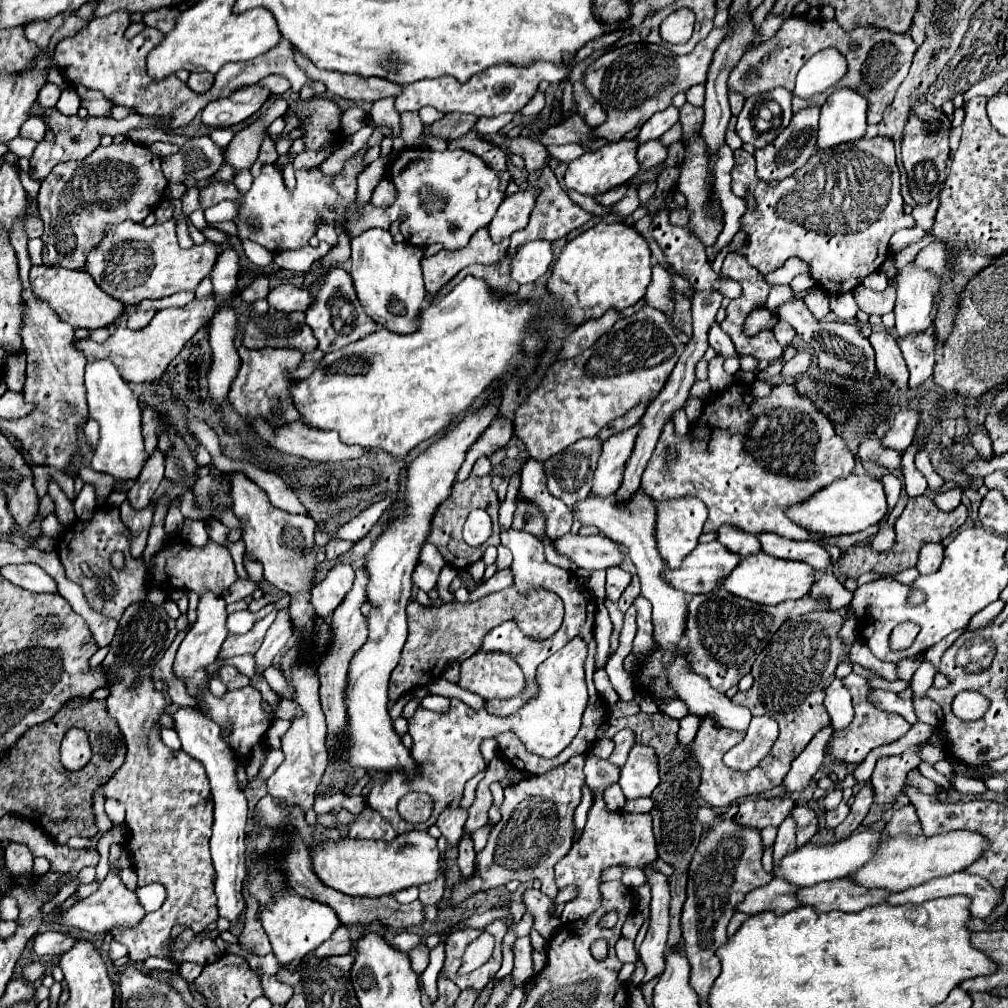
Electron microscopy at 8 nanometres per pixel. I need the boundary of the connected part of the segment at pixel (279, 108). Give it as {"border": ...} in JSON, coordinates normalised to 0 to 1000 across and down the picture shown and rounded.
{"border":[[[283,96],[271,98],[271,102],[265,106],[265,110],[255,116],[251,122],[241,126],[239,130],[233,132],[231,140],[223,148],[223,164],[229,164],[233,168],[231,184],[237,191],[245,191],[251,184],[251,174],[249,174],[249,164],[255,160],[255,152],[259,146],[259,140],[265,134],[267,124],[279,116],[285,108],[287,100]]]}

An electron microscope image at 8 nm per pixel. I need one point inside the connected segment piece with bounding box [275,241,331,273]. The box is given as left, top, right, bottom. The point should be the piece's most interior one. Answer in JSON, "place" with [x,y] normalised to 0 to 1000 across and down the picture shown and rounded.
{"place":[298,258]}

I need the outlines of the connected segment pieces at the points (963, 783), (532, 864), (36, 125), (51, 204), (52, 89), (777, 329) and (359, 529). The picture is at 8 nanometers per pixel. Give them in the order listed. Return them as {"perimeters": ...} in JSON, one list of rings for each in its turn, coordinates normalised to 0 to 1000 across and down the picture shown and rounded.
{"perimeters":[[[[947,768],[943,772],[945,780],[953,787],[970,789],[978,786],[979,782],[974,774]]],[[[570,749],[561,759],[547,763],[541,769],[519,773],[501,781],[501,793],[497,797],[499,811],[487,822],[481,842],[473,846],[469,868],[457,870],[457,874],[449,878],[447,888],[441,892],[443,900],[455,898],[473,884],[503,878],[509,872],[517,876],[535,872],[537,884],[551,892],[555,882],[549,872],[549,860],[568,838],[568,805],[574,799],[576,779],[580,775],[578,759],[580,749]]],[[[29,116],[21,125],[19,134],[27,136],[27,138],[41,140],[45,134],[45,120],[41,120],[39,116]]],[[[124,138],[118,144],[96,146],[82,160],[55,164],[39,189],[39,209],[45,215],[45,231],[41,235],[43,263],[78,269],[84,265],[86,253],[102,239],[106,223],[116,223],[126,217],[138,221],[160,203],[166,178],[160,170],[160,158],[148,146]]],[[[45,82],[41,88],[39,88],[39,94],[37,94],[37,102],[41,106],[55,106],[57,98],[61,94],[61,88],[53,82]]],[[[771,318],[771,322],[767,324],[767,330],[769,330],[769,336],[775,340],[777,346],[783,344],[787,334],[789,334],[789,326],[783,320],[779,320],[779,318]]],[[[382,491],[382,495],[368,499],[364,505],[360,505],[354,513],[350,513],[348,517],[344,517],[342,521],[338,521],[334,525],[334,529],[330,531],[330,535],[346,535],[346,537],[356,537],[376,515],[376,511],[390,499],[390,491]]]]}

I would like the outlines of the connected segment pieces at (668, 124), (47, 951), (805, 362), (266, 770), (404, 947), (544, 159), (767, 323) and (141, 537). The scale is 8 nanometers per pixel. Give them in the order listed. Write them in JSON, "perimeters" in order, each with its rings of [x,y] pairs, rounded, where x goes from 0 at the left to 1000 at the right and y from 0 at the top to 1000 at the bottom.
{"perimeters":[[[[664,104],[660,110],[650,112],[644,120],[640,120],[640,124],[636,126],[634,134],[630,136],[630,140],[634,144],[646,140],[646,138],[654,138],[662,128],[666,128],[670,122],[674,120],[674,108],[670,104]]],[[[49,924],[49,926],[41,926],[35,930],[35,943],[37,947],[61,947],[64,945],[64,941],[68,941],[72,938],[72,930],[64,928],[64,926],[55,926],[55,924]]],[[[795,350],[795,352],[791,352],[791,354],[787,354],[785,358],[781,358],[779,360],[779,364],[777,364],[777,368],[775,368],[775,376],[779,376],[781,372],[785,372],[785,374],[789,374],[789,372],[793,372],[793,370],[797,370],[801,364],[803,364],[803,354],[799,352],[799,350]]],[[[265,743],[265,745],[263,745],[263,753],[261,753],[259,761],[257,761],[255,771],[261,773],[261,775],[265,775],[265,773],[271,769],[271,765],[279,759],[279,755],[281,755],[281,747],[279,747],[279,745]]],[[[398,924],[398,926],[390,928],[390,932],[388,932],[390,939],[394,939],[394,941],[402,945],[412,941],[416,938],[416,934],[418,934],[418,930],[412,928],[412,926],[406,926],[406,924]]],[[[511,136],[505,146],[503,146],[507,152],[513,152],[521,158],[521,168],[523,170],[533,170],[533,168],[539,168],[541,164],[545,164],[545,152],[543,148],[531,140],[531,138],[525,138],[525,136]]],[[[751,309],[743,313],[743,318],[739,318],[739,330],[751,330],[755,326],[765,326],[769,322],[769,314],[763,309]]],[[[126,495],[118,505],[120,505],[120,513],[122,513],[124,521],[128,521],[130,529],[132,529],[130,549],[132,549],[132,553],[138,553],[146,541],[146,531],[148,531],[150,513],[152,513],[152,497],[144,505],[134,505]]]]}

